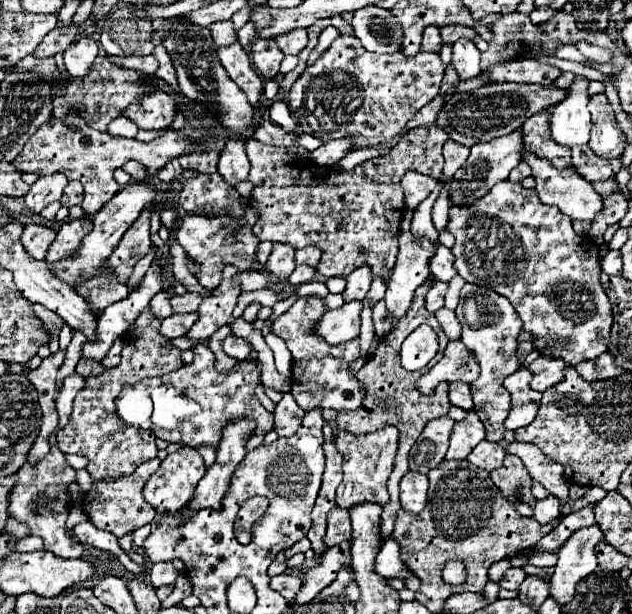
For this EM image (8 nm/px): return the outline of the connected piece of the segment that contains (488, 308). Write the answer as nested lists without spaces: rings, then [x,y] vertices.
[[[465,284],[461,290],[461,302],[455,310],[457,320],[463,328],[461,342],[475,354],[477,364],[481,366],[479,378],[471,384],[471,396],[475,402],[475,412],[485,426],[485,438],[489,442],[503,440],[503,420],[511,408],[511,396],[503,386],[503,380],[521,368],[517,360],[517,336],[521,332],[521,320],[511,302],[507,302],[497,292],[491,292],[477,284]]]

